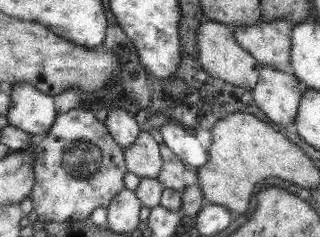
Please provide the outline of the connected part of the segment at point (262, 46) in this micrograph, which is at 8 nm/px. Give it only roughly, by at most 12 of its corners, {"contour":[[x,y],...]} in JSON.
{"contour":[[290,22],[231,29],[259,64],[285,72],[290,65]]}

